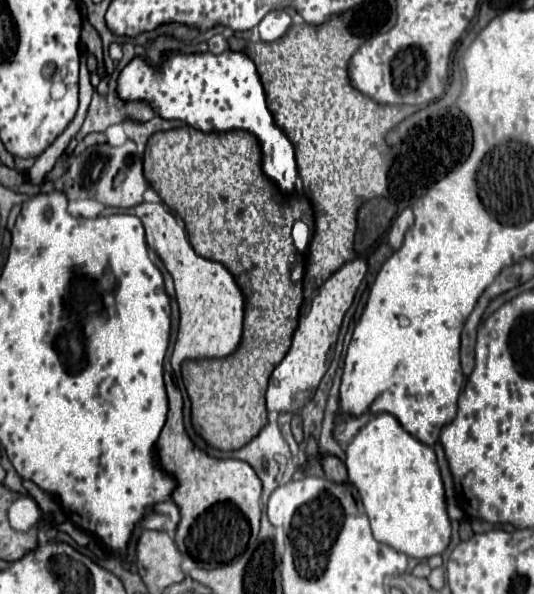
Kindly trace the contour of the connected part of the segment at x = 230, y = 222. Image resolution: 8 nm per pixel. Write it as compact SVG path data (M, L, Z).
M176 127L176 129L170 129L170 131L158 131L154 133L148 143L146 143L146 151L144 151L144 177L148 181L148 185L160 195L160 199L164 201L164 205L168 205L182 221L184 221L184 227L186 227L186 233L188 233L188 241L192 245L192 249L204 257L204 259L210 259L210 261L218 261L222 263L234 277L234 281L238 283L238 287L242 289L242 295L244 295L244 301L246 301L246 307L244 307L244 331L242 331L242 341L236 349L236 353L228 355L228 357L222 357L222 359L200 359L200 361L184 361L182 363L182 381L184 381L184 387L188 391L188 397L190 397L190 403L192 403L192 427L194 431L214 449L224 449L224 451L234 451L234 449L240 449L244 447L252 437L256 437L256 433L266 425L266 403L264 403L264 389L268 385L268 377L272 373L272 369L284 359L286 351L290 349L290 343L292 343L292 333L298 325L298 311L300 311L300 305L302 305L302 281L294 281L292 279L292 267L294 263L298 263L300 253L296 251L294 243L292 243L292 237L290 237L290 229L292 229L292 223L296 219L304 219L306 215L306 223L310 225L310 229L314 227L314 215L312 215L312 209L308 205L306 199L286 199L278 193L278 189L274 189L272 181L262 173L262 153L260 153L260 145L258 145L258 139L248 133L248 131L240 131L240 129L234 129L234 131L226 131L226 133L202 133L198 129L192 129L192 127Z

